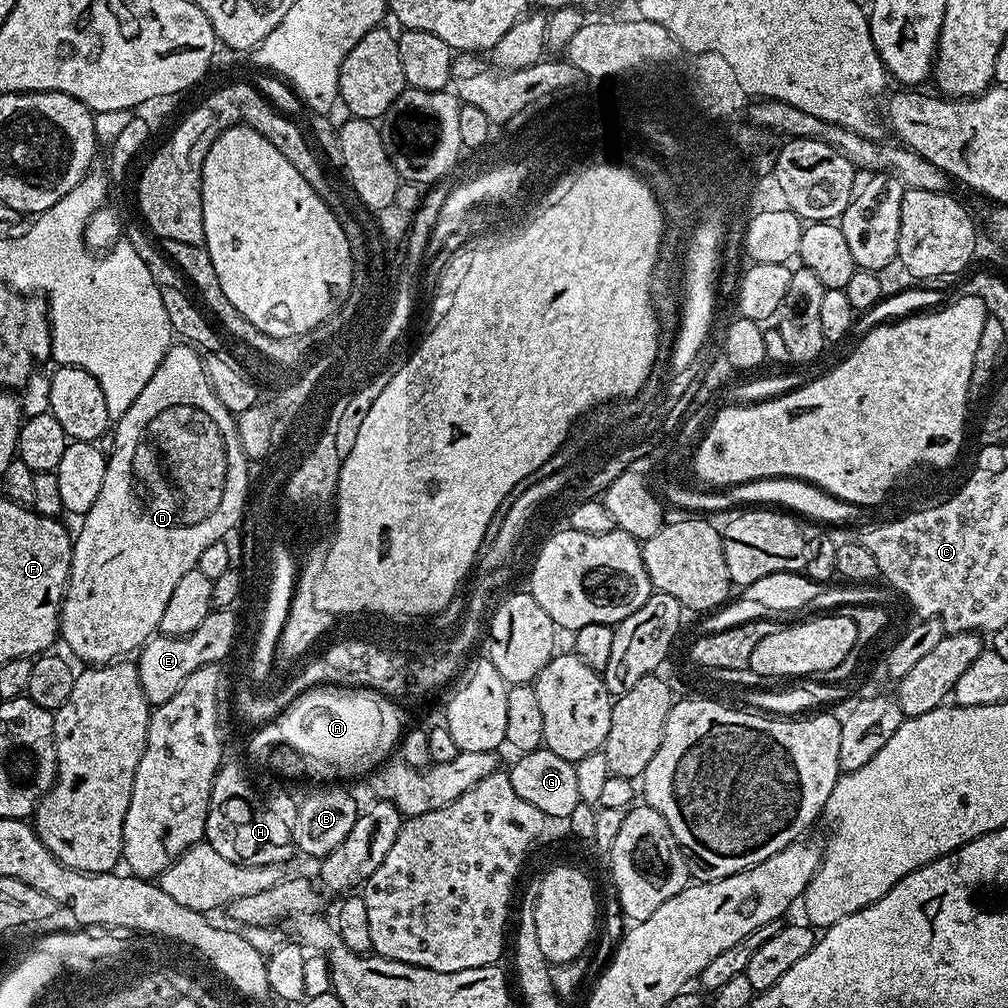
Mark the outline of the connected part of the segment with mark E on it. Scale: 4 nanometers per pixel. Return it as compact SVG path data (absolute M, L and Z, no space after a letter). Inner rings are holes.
M213 610L202 622L202 626L198 626L198 630L194 630L188 636L165 636L157 634L139 649L138 657L135 661L138 670L138 678L142 682L142 690L144 697L148 699L149 705L155 706L166 702L170 698L174 698L174 694L178 694L178 690L182 686L182 682L186 682L186 678L190 678L190 674L194 674L194 670L198 670L207 664L219 665L220 660L224 660L232 652L232 647L236 644L236 616L232 610Z

